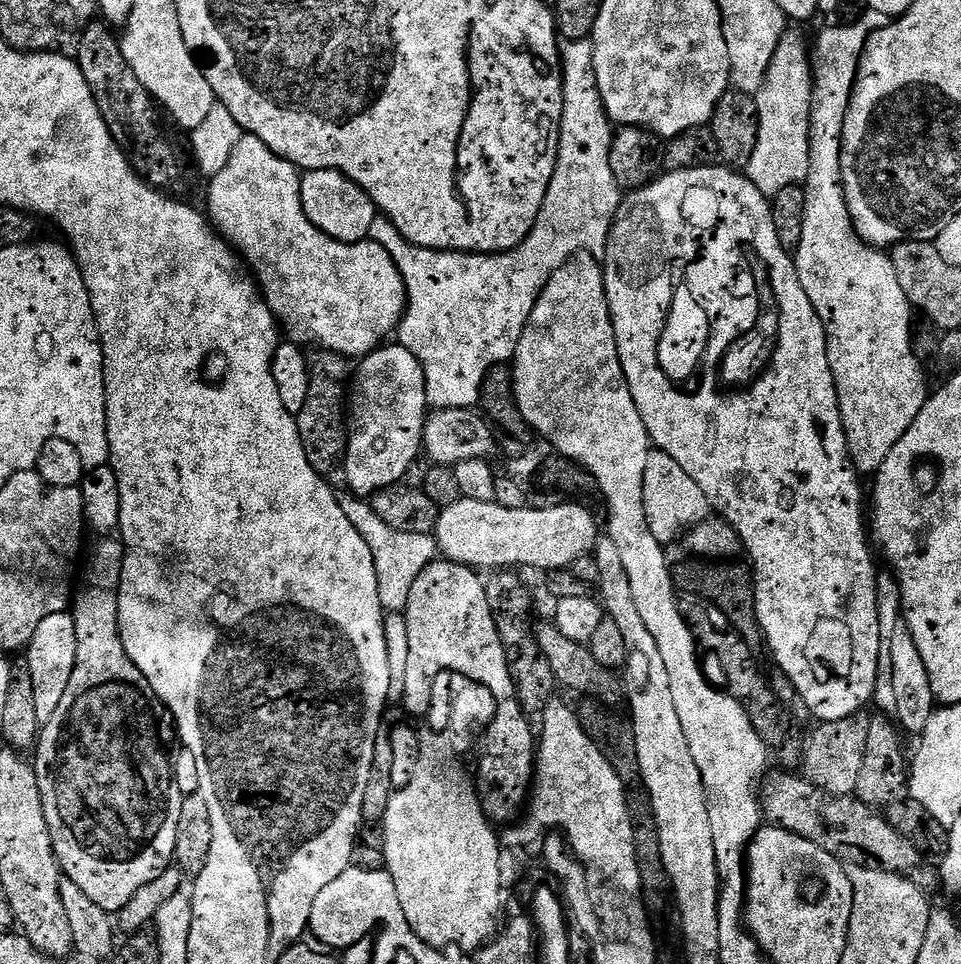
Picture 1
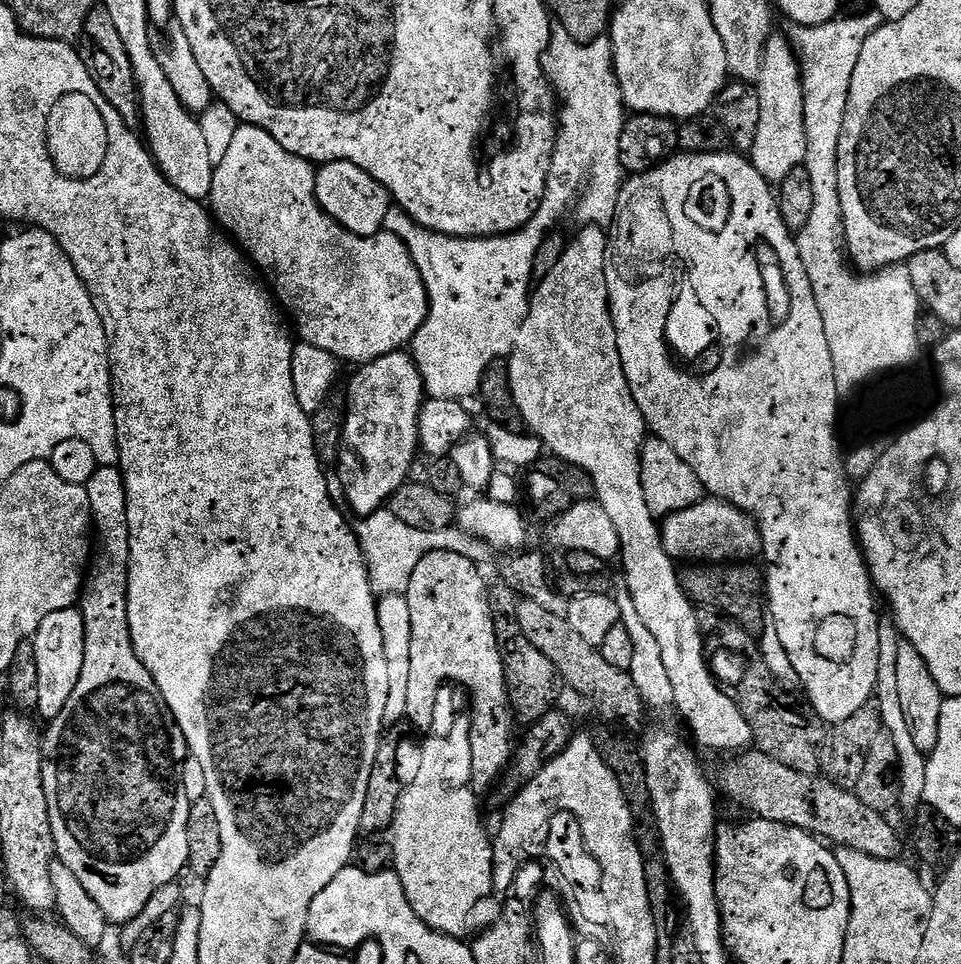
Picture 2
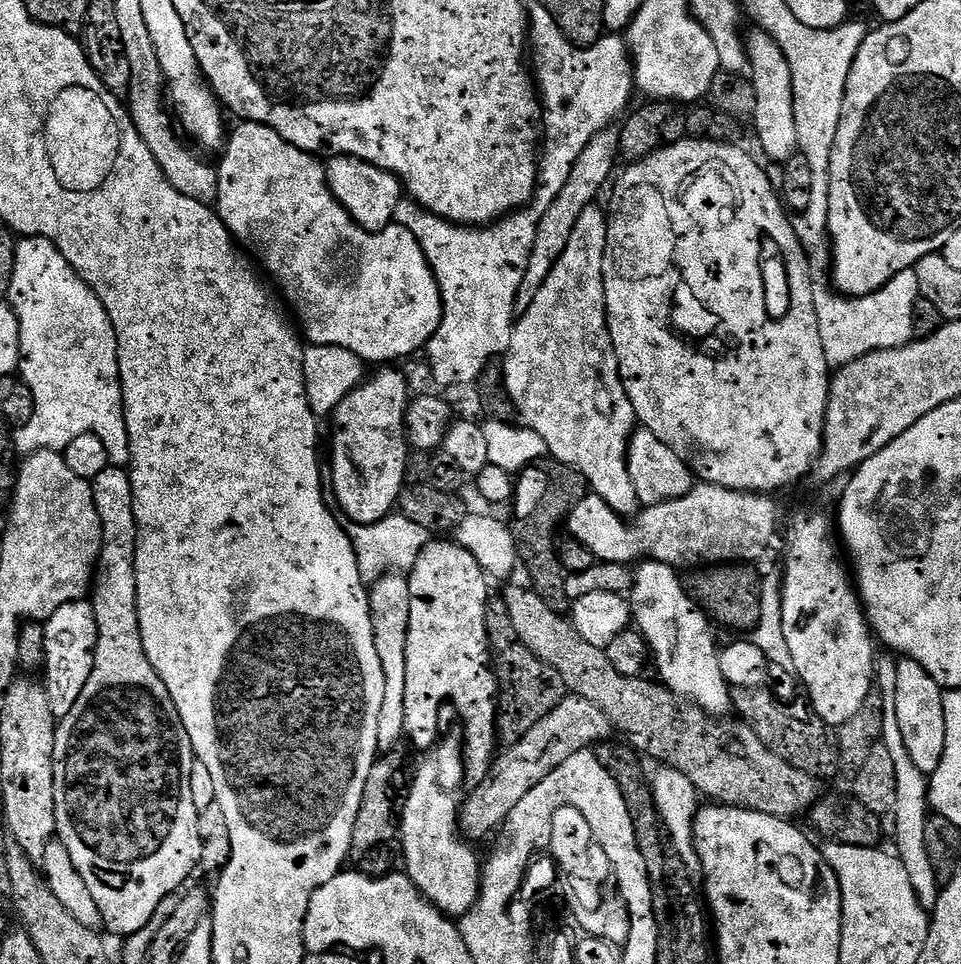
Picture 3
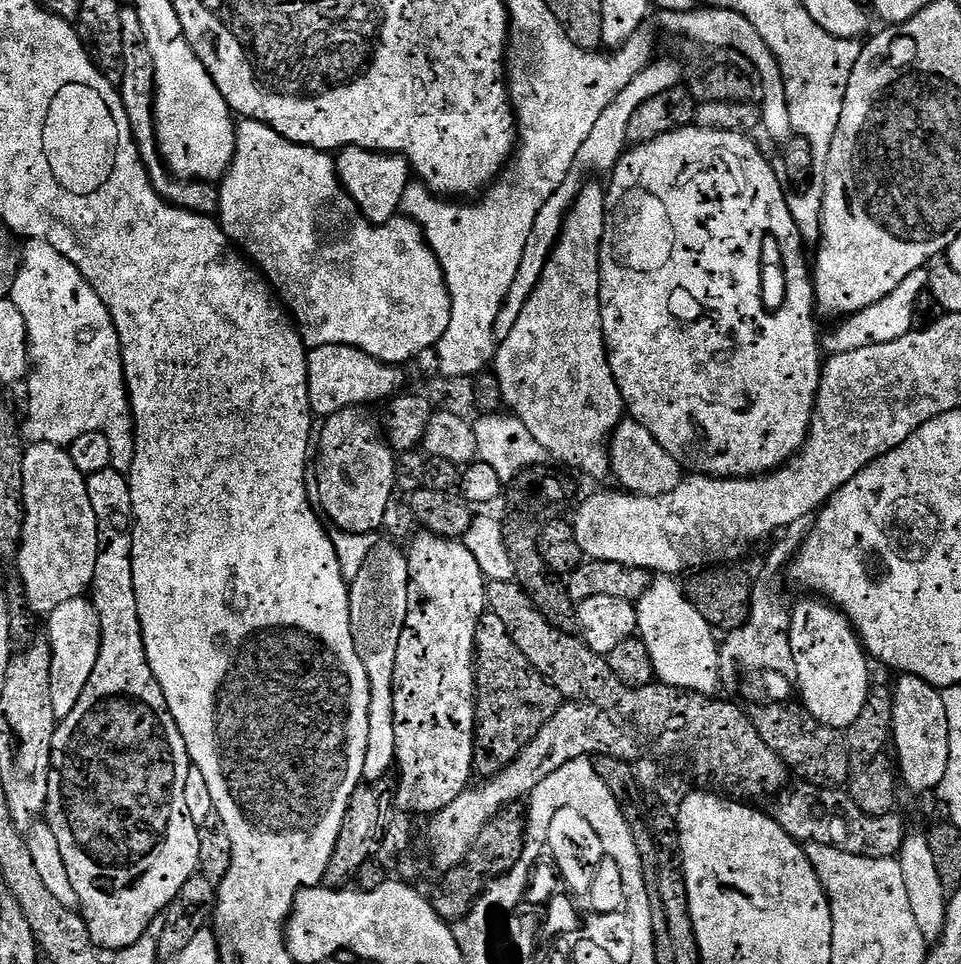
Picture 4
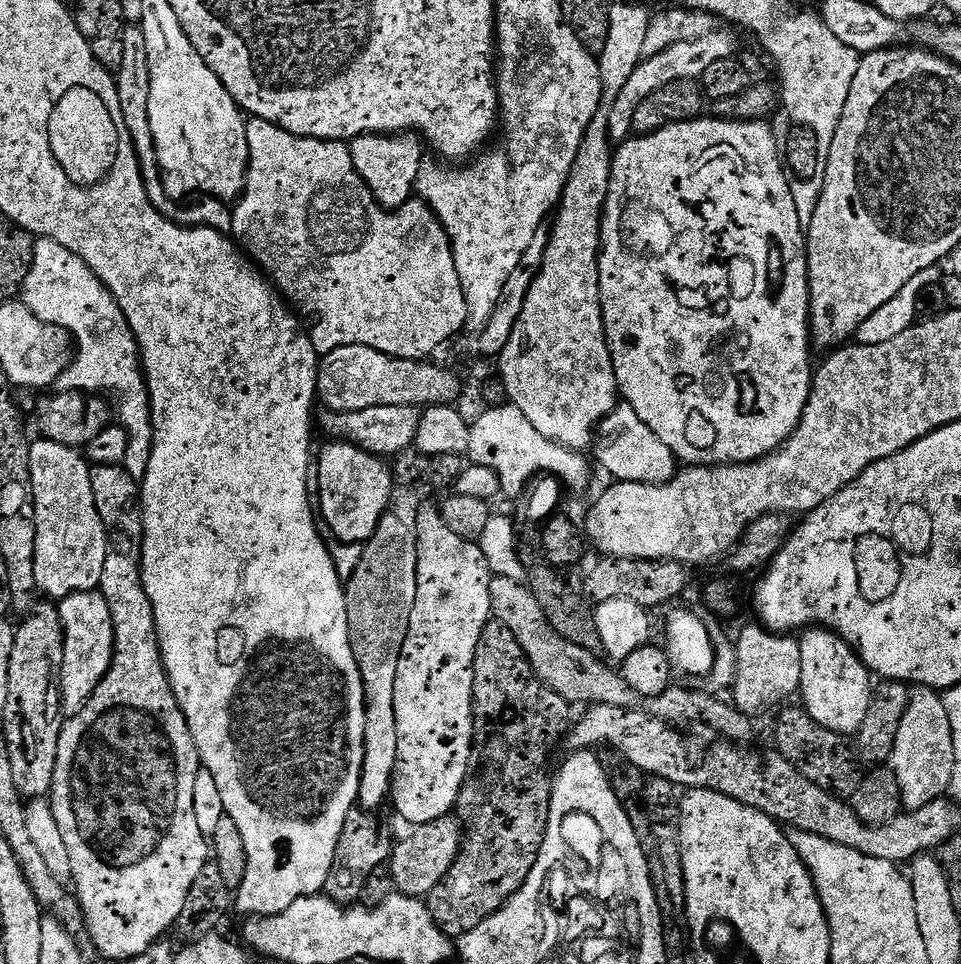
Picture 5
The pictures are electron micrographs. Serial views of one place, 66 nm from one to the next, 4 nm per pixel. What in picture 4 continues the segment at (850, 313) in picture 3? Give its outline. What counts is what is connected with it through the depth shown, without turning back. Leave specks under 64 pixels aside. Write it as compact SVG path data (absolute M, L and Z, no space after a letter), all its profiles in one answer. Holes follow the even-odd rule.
M923 267L914 270L882 302L874 302L874 306L866 306L866 310L855 312L852 316L845 316L840 324L828 337L823 337L822 348L825 353L849 352L850 350L862 350L862 346L874 346L882 342L894 342L894 338L902 338L908 332L913 331L912 315L916 312L916 303L920 295L925 295L928 287L928 268Z

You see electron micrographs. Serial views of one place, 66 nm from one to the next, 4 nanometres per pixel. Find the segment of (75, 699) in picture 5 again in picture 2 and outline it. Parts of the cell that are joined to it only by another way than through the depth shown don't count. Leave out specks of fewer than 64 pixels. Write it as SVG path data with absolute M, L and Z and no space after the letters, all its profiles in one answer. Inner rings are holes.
M79 607L58 610L58 614L50 614L46 622L36 631L34 637L36 660L38 664L38 704L39 714L45 716L45 721L51 722L62 714L66 702L70 702L70 694L74 694L74 686L78 686L82 666L84 665L84 616Z

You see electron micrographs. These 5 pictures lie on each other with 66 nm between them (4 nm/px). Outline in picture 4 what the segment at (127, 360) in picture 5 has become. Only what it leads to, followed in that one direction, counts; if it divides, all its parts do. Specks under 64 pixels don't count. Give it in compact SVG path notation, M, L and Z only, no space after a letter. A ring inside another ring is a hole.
M28 240L22 248L20 269L12 283L12 304L18 308L28 331L28 359L31 364L28 384L28 421L22 424L22 436L28 444L67 446L82 434L102 433L111 450L111 467L128 473L133 466L134 446L132 407L128 405L128 387L124 385L124 367L120 357L120 339L111 314L82 274L54 246L45 240Z

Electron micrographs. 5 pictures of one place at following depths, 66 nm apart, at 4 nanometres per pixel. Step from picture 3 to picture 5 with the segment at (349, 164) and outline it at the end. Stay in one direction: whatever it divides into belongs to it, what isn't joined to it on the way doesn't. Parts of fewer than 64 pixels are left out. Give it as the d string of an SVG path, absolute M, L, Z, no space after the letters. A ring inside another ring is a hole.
M373 134L358 136L351 141L352 168L360 180L372 191L379 207L395 210L413 199L418 170L422 163L420 156L421 139L414 134Z

